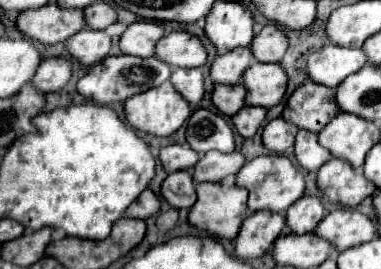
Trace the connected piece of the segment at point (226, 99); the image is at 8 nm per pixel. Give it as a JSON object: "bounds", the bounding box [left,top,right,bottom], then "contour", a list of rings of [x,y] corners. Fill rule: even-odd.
{"bounds":[211,84,245,116],"contour":[[[215,84],[211,100],[215,104],[217,110],[221,110],[227,116],[235,116],[235,112],[239,112],[245,106],[245,86],[243,84]]]}

